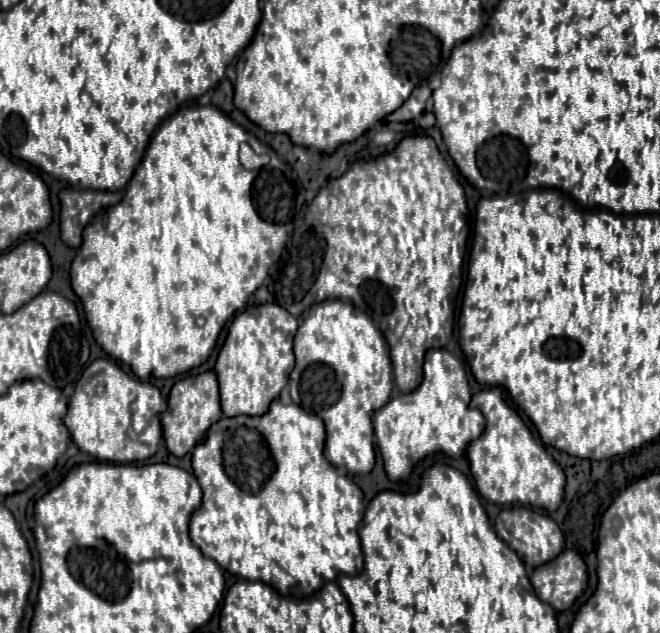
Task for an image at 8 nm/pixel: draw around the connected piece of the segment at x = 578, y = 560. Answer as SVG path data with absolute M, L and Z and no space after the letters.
M564 550L556 560L536 568L534 574L530 576L530 582L534 586L536 596L540 596L540 600L552 604L554 610L562 612L562 610L568 610L584 594L584 590L588 586L588 568L578 552Z

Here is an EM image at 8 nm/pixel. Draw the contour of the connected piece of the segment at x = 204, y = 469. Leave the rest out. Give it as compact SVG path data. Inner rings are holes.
M274 400L270 404L268 414L264 416L236 416L236 418L222 416L222 420L218 420L208 430L206 442L198 444L192 450L194 474L202 486L204 496L202 496L200 508L192 514L190 538L202 550L202 554L206 558L216 560L230 574L242 580L250 580L250 582L262 580L264 584L276 588L276 592L284 592L284 596L288 596L288 592L296 592L296 596L308 596L308 592L316 592L316 588L322 588L324 584L328 584L328 580L334 582L340 574L360 574L364 570L364 554L362 554L362 544L360 544L360 526L362 526L364 512L366 512L364 494L348 476L338 474L338 470L324 458L324 442L326 442L324 422L314 414L304 412L296 404L284 406L280 404L280 400Z

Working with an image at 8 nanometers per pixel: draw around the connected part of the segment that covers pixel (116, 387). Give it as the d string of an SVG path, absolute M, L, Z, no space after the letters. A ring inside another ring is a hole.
M100 358L94 360L78 380L64 424L82 452L104 462L132 464L144 462L158 452L162 440L160 414L164 408L168 408L168 404L154 384L138 382L116 362Z

